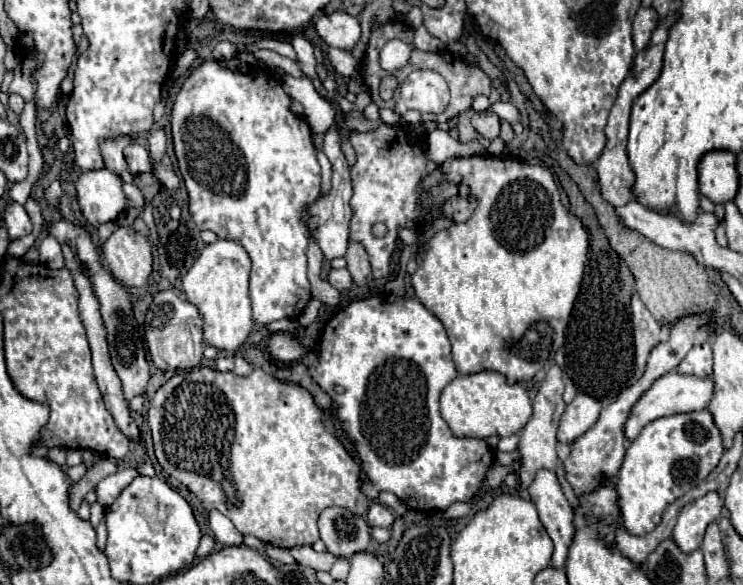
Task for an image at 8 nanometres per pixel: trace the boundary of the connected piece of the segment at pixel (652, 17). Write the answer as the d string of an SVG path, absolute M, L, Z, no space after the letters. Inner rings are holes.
M639 7L635 19L633 19L633 45L635 51L645 49L649 43L649 37L657 25L657 13L651 7Z

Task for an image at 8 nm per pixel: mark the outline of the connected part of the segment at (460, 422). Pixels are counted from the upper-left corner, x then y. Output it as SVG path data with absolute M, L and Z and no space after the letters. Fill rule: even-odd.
M479 371L471 375L457 375L441 393L441 415L451 427L451 431L459 437L481 437L487 439L491 435L507 437L523 429L531 417L531 399L521 385L509 385L507 377L497 371Z

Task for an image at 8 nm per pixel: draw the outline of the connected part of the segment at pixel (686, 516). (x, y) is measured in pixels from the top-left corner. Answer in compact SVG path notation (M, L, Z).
M709 491L707 495L687 503L677 517L673 527L673 541L681 547L681 551L689 553L701 547L703 535L709 523L717 523L723 509L723 497L717 491Z

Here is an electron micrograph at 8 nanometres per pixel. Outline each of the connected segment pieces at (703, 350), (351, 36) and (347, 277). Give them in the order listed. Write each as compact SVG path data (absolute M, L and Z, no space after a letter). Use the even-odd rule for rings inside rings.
M699 343L693 345L691 351L685 355L685 359L681 361L681 365L677 367L679 373L685 375L711 375L713 371L713 353L711 353L711 345L709 343Z
M335 11L331 15L319 17L315 23L315 29L327 45L345 49L345 51L349 51L361 37L359 19L345 11Z
M333 269L329 273L329 283L339 291L349 289L351 287L351 273L347 269Z

